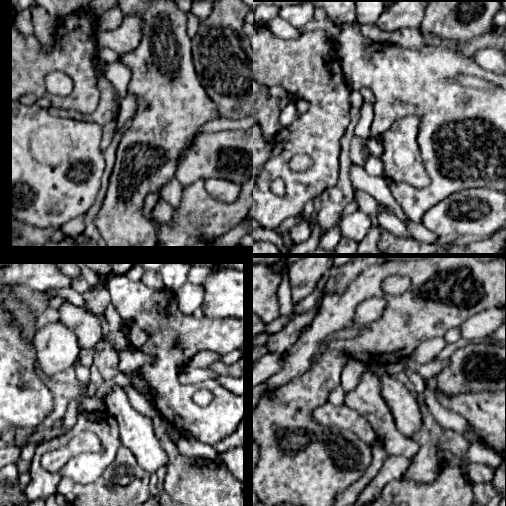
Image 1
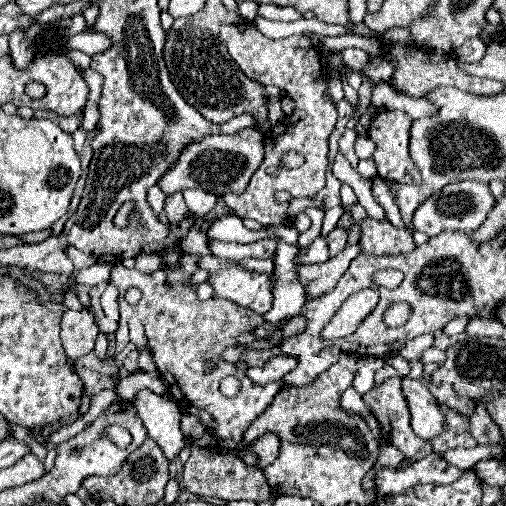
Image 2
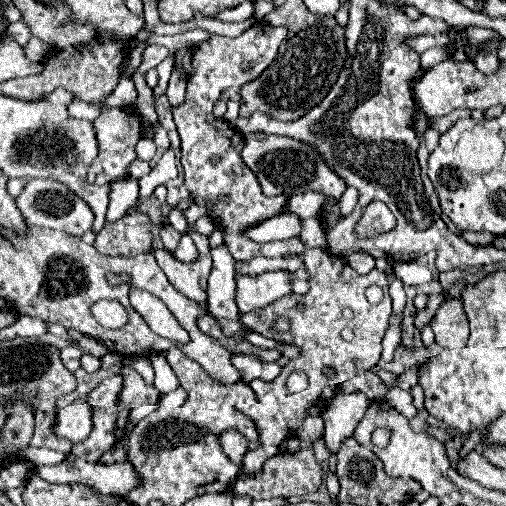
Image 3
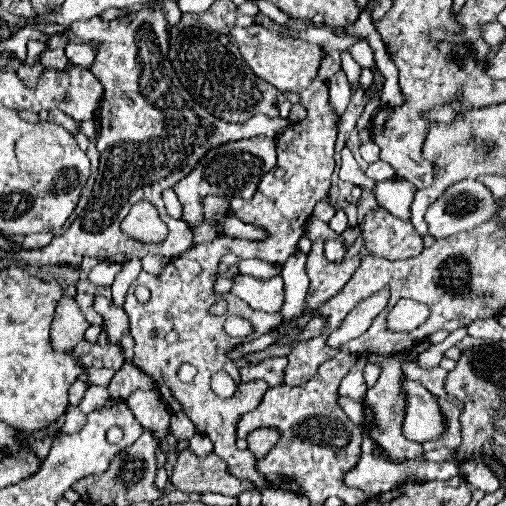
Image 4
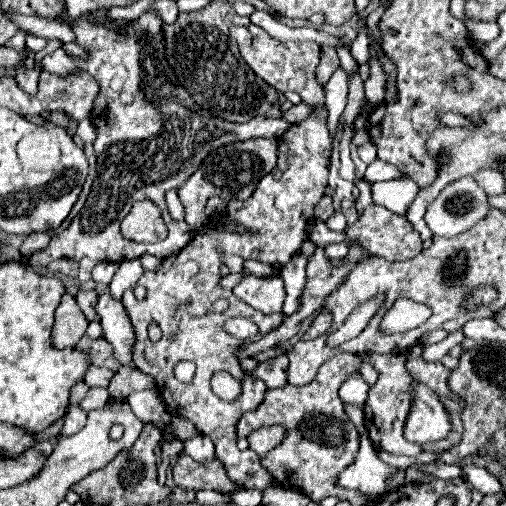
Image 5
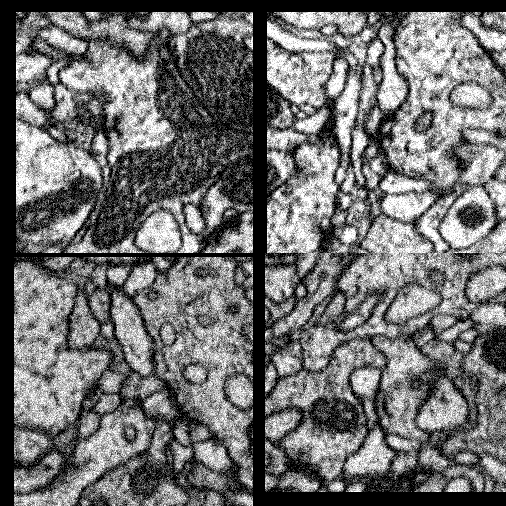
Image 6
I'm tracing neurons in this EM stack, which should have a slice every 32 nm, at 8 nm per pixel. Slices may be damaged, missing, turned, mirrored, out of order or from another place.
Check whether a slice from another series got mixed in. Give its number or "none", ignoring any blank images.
none

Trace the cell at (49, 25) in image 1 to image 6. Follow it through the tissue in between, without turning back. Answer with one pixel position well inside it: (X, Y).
(43, 95)

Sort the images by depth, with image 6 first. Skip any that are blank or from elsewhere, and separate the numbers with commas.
6, 5, 4, 3, 2, 1

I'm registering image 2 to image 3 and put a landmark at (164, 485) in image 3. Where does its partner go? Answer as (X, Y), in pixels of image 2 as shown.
(339, 485)

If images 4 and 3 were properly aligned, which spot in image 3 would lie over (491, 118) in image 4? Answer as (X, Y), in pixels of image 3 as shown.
(27, 116)

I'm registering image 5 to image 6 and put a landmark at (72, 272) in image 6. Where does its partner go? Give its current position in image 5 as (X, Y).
(59, 268)

